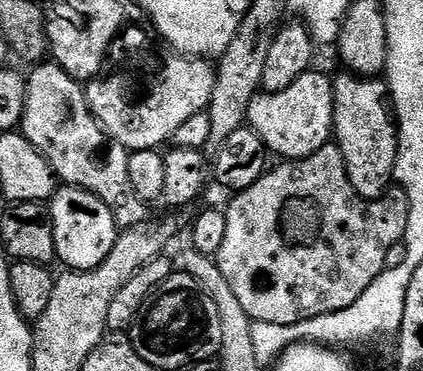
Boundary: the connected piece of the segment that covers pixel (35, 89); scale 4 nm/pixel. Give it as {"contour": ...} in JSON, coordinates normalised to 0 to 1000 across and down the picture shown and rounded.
{"contour":[[[95,170],[71,189],[50,356],[57,375],[78,385],[83,404],[111,431],[116,450],[125,450],[132,480],[149,499],[180,499],[184,509],[229,526],[229,536],[267,569],[267,590],[284,620],[312,617],[352,593],[350,544],[338,542],[333,526],[314,515],[314,493],[305,493],[305,407],[236,342],[232,321],[215,305],[199,232],[173,216],[139,175]]]}

